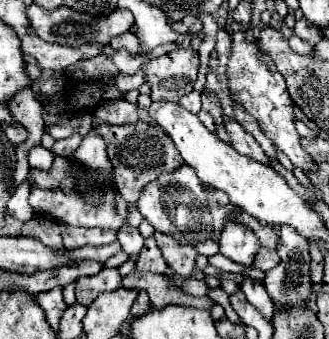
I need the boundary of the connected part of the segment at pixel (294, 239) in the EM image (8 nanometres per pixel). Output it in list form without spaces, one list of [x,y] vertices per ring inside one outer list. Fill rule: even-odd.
[[[281,227],[279,229],[279,237],[281,237],[281,245],[277,249],[281,263],[267,271],[265,275],[265,289],[269,293],[269,297],[273,299],[275,307],[293,307],[293,305],[305,305],[307,303],[307,295],[311,293],[311,275],[309,275],[309,265],[311,265],[311,257],[309,257],[309,241],[303,239],[295,229],[291,227]]]

